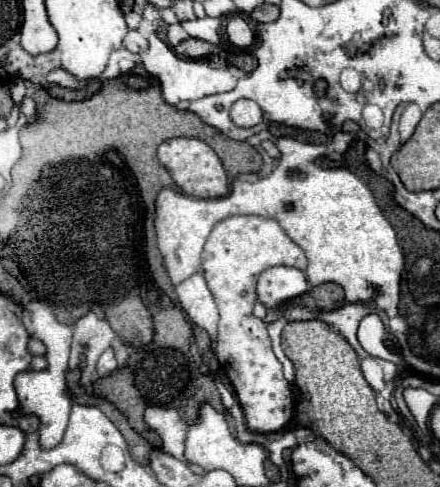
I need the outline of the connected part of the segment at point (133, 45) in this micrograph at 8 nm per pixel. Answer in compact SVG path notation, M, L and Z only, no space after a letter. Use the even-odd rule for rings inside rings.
M128 31L126 37L124 37L124 47L132 53L140 53L148 47L148 41L138 31Z

